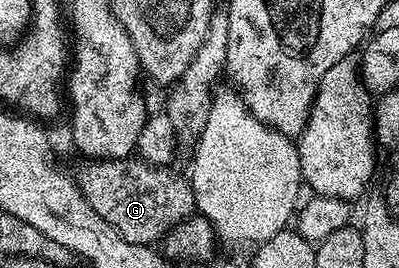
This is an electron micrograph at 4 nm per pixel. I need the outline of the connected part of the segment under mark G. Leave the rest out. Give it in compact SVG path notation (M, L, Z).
M140 158L89 159L75 174L83 197L127 241L153 245L164 240L173 228L195 214L195 197L190 180L176 175L169 167L152 167Z

